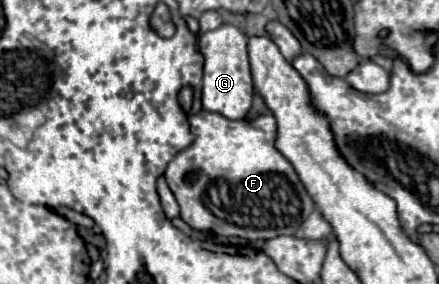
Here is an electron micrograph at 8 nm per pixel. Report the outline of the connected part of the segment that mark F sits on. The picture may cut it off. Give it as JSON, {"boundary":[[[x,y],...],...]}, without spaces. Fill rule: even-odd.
{"boundary":[[[200,111],[190,117],[194,143],[178,153],[166,167],[166,181],[174,193],[182,219],[196,231],[208,231],[220,237],[242,237],[248,241],[294,235],[304,219],[314,211],[314,201],[300,183],[290,161],[276,149],[274,115],[258,115],[252,121],[230,121],[218,113]],[[252,123],[264,123],[264,131]]]}

